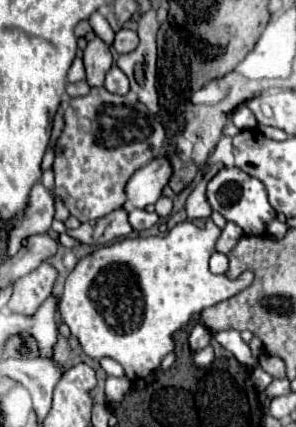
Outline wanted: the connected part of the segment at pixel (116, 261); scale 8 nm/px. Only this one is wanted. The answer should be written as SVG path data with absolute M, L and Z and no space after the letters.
M210 219L206 221L204 229L184 221L162 237L122 239L80 259L66 279L60 299L60 313L62 319L66 319L72 335L80 341L84 353L94 359L112 357L124 367L128 379L142 379L156 371L162 359L174 351L174 331L186 325L192 315L234 297L240 289L252 283L252 275L242 275L240 279L230 281L226 275L210 273L208 259L214 253L214 243L220 233L222 231Z

